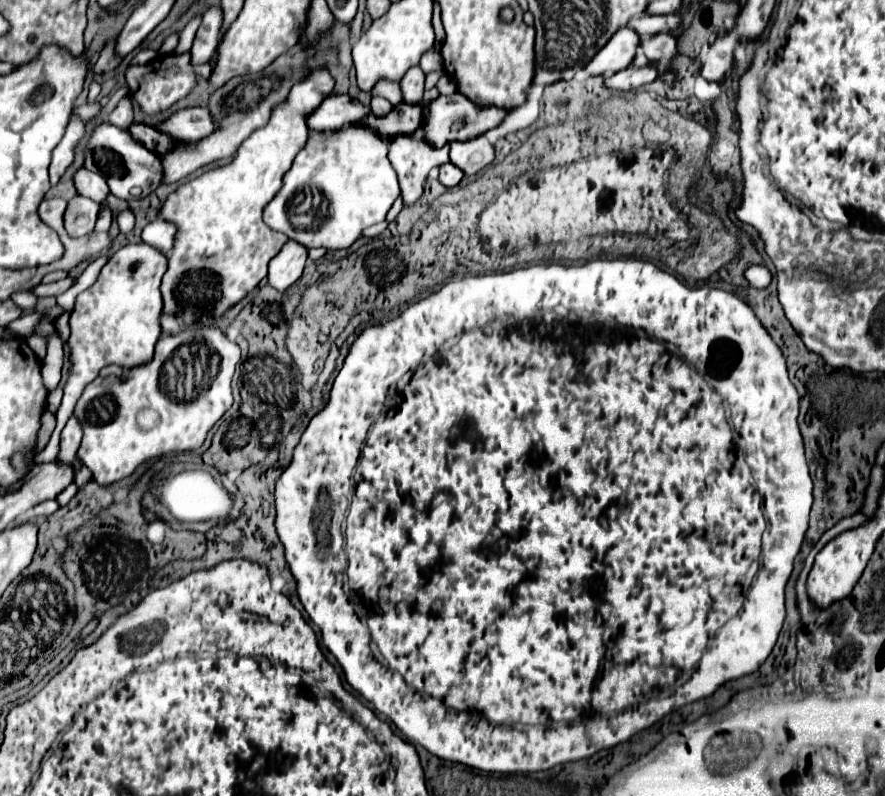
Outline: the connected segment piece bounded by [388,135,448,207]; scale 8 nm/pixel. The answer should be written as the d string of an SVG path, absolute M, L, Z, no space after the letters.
M398 135L390 143L388 159L398 173L404 207L414 205L424 193L424 181L434 167L448 163L448 145L432 149L420 139L410 139L408 135Z

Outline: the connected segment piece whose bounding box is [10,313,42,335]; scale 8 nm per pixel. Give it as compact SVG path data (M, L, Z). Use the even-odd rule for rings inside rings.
M30 313L30 315L24 315L20 319L16 319L16 323L10 325L12 331L18 331L18 335L22 335L22 331L34 331L38 319L42 317L42 313Z

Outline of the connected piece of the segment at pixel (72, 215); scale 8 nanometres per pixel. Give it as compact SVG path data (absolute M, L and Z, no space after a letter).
M76 195L68 201L68 209L64 213L64 227L70 237L82 237L88 235L94 229L94 223L98 219L98 203L92 203L90 199L84 199Z

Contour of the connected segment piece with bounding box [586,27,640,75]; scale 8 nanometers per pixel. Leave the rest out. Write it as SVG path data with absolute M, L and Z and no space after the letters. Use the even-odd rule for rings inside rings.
M622 27L608 41L608 47L598 51L598 55L588 63L586 71L592 75L614 75L632 65L636 49L640 49L640 35L630 27Z

